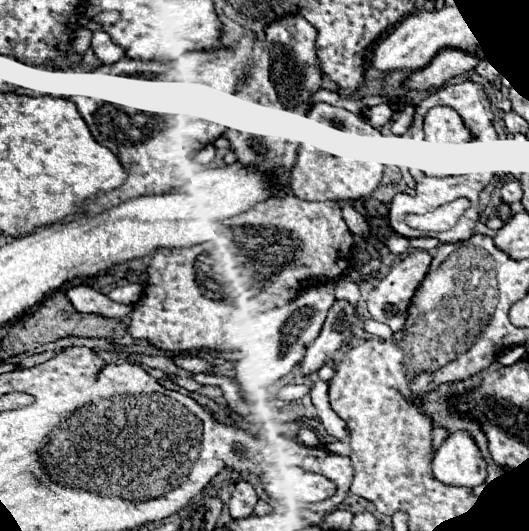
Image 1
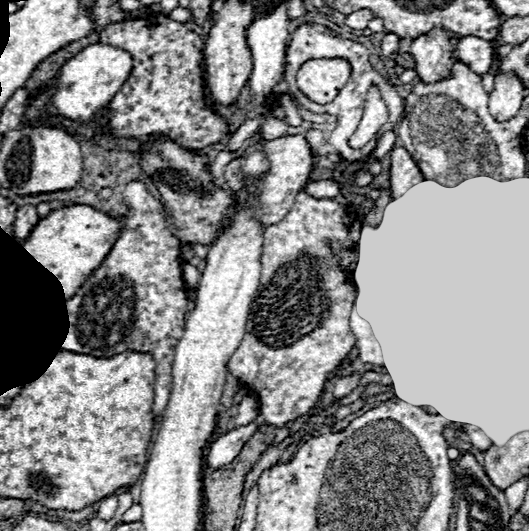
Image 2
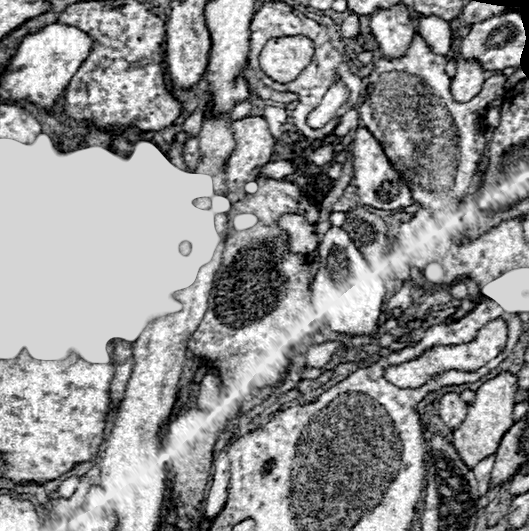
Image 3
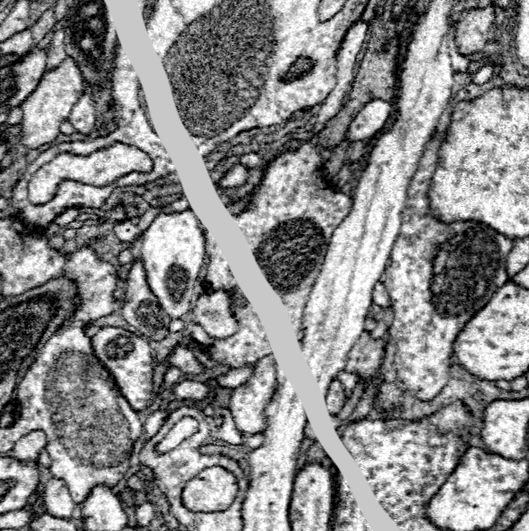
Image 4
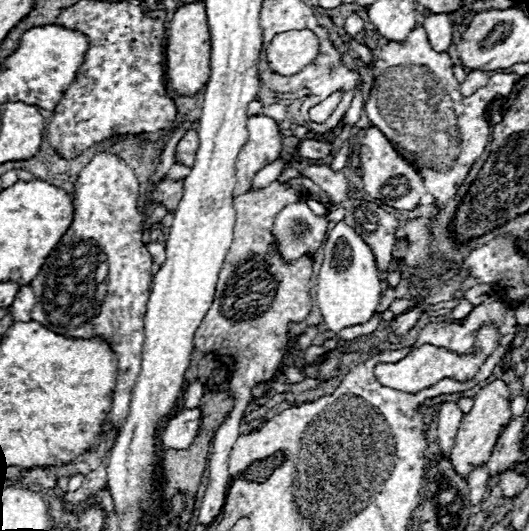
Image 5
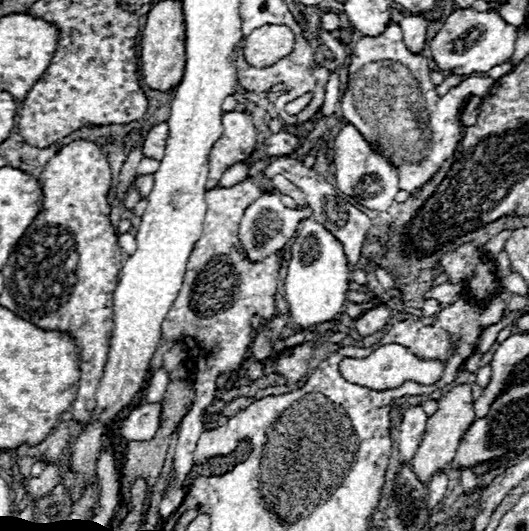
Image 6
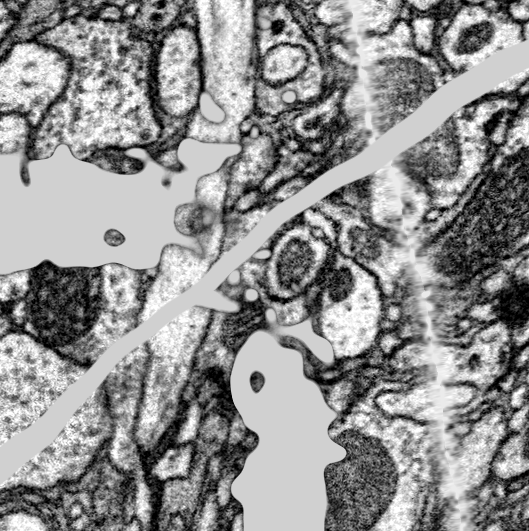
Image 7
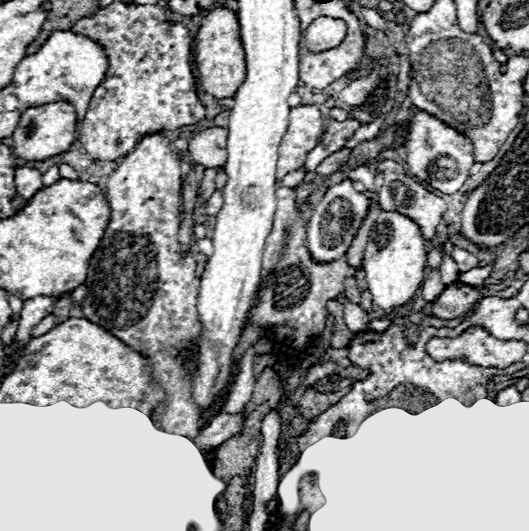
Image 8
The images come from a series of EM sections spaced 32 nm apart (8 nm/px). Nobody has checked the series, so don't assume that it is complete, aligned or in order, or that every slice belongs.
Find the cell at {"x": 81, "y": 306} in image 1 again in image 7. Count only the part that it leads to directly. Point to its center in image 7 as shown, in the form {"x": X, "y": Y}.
{"x": 177, "y": 462}

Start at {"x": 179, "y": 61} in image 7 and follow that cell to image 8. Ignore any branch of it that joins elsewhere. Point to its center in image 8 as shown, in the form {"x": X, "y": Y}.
{"x": 221, "y": 61}

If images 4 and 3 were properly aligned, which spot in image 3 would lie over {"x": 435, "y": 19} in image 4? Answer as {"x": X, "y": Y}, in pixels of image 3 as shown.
{"x": 134, "y": 529}

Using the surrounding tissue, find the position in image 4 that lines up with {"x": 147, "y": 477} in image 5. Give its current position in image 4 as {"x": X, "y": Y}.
{"x": 412, "y": 72}

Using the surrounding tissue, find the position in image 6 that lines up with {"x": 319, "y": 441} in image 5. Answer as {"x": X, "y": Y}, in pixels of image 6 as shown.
{"x": 282, "y": 437}

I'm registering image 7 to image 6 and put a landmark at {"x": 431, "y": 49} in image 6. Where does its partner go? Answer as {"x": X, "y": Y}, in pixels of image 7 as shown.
{"x": 442, "y": 48}

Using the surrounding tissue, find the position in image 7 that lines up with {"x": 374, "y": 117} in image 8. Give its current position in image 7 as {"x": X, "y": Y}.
{"x": 327, "y": 149}

